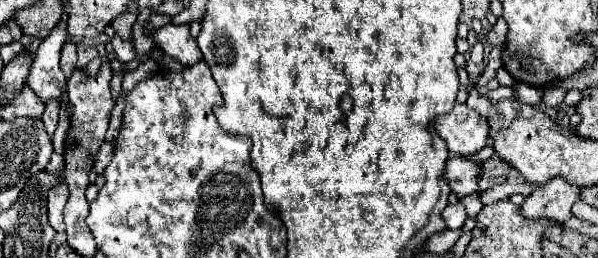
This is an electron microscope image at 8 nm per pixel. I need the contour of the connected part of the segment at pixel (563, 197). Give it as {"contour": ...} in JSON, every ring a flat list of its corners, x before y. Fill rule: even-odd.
{"contour":[[554,177,544,185,536,185,534,193,522,205,526,217,544,217,564,223,572,217,570,209,579,200,580,189,562,177]]}

